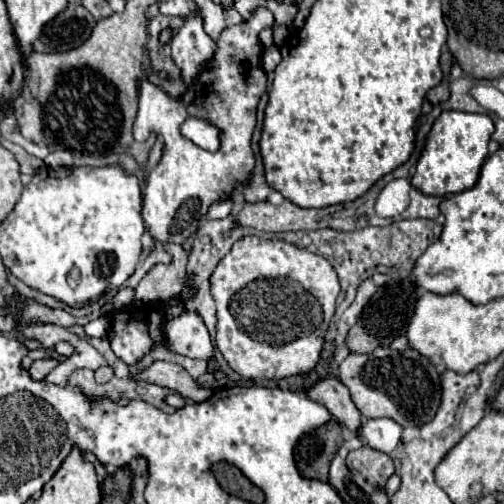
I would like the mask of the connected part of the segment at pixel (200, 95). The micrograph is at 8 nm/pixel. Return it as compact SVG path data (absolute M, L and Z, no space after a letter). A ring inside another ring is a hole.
M257 8L249 20L223 30L211 62L181 100L173 100L157 86L141 82L139 112L133 124L134 139L140 140L142 137L138 135L149 132L157 132L165 138L163 158L149 172L143 194L143 222L155 244L183 244L197 230L201 212L207 212L207 208L233 186L247 182L253 170L251 134L255 128L255 112L267 80L261 68L263 50L257 34L263 28L271 28L271 24L273 14L265 8ZM191 116L213 118L211 122L221 132L221 150L207 152L181 134L181 124Z

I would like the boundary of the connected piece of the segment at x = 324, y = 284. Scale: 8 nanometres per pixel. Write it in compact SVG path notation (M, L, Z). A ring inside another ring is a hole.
M243 236L217 264L209 282L211 296L217 304L215 342L223 358L237 374L253 380L279 380L309 372L317 364L329 320L335 314L335 300L339 296L337 272L325 256L313 254L283 240Z

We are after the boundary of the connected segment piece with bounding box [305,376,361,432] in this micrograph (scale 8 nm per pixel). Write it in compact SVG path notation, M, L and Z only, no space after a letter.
M325 376L317 384L307 388L305 394L309 398L315 398L321 404L325 404L329 408L329 412L349 432L357 432L357 428L361 424L361 412L355 408L353 400L351 400L351 394L347 392L347 388L343 386L341 380L337 380L335 376Z

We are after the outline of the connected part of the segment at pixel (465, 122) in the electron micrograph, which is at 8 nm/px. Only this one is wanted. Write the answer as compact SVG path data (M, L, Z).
M449 110L443 112L427 138L425 152L421 154L415 174L413 174L413 188L429 196L445 196L469 190L475 186L479 178L479 170L487 156L487 144L493 134L493 122L487 114L469 114Z

